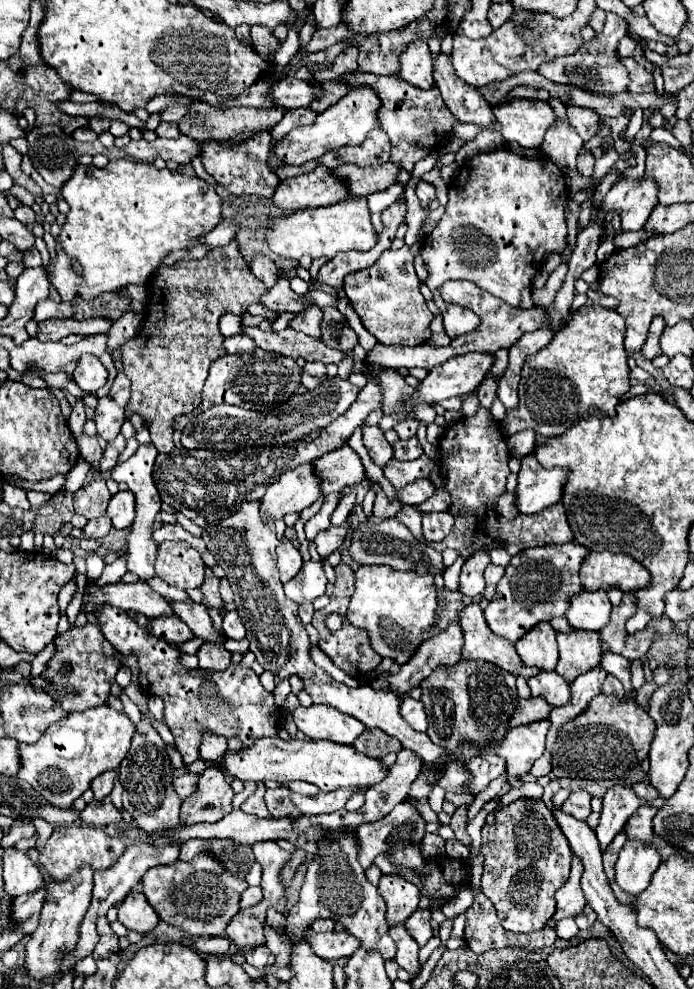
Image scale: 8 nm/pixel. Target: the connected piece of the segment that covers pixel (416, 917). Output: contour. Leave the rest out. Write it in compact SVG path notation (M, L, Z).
M417 908L417 912L411 914L411 918L405 924L409 936L419 944L425 946L429 938L433 936L433 926L431 926L431 912Z

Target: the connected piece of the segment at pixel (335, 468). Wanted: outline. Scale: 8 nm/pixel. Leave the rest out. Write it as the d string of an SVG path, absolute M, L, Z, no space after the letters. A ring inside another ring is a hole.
M347 444L317 458L313 468L315 476L321 482L323 496L327 496L329 492L341 492L345 488L351 488L365 478L361 458Z

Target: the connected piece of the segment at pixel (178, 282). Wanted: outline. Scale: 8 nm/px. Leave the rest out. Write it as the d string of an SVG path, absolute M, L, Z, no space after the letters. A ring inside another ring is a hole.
M235 240L229 246L215 248L207 252L201 260L189 260L189 262L177 262L171 268L159 268L157 274L149 282L151 288L151 302L149 302L149 316L143 324L143 330L135 340L129 340L121 348L121 360L123 360L123 372L131 380L131 400L127 406L127 416L137 412L143 420L151 420L151 442L159 452L171 452L175 448L173 442L173 426L175 418L181 414L189 414L201 404L201 390L207 380L207 370L219 356L225 354L223 348L223 336L219 332L219 318L225 312L243 314L249 304L259 302L259 296L267 292L267 286L257 280L243 256L239 256Z

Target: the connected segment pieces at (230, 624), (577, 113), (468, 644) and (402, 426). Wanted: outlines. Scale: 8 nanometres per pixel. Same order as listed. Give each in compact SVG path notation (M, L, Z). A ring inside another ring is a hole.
M235 610L227 612L225 618L223 618L223 634L227 638L233 638L233 640L243 640L245 638L245 626L239 618L239 614Z
M569 106L567 108L567 116L571 126L577 130L577 134L583 138L583 142L589 142L599 128L599 114L593 112L591 108L579 108L579 106Z
M469 604L463 610L459 610L457 620L461 624L465 638L465 644L461 648L463 660L485 660L511 672L513 676L523 678L531 678L539 672L539 668L523 666L523 662L515 652L515 646L507 644L507 640L499 640L499 636L495 636L487 628L479 604Z
M411 418L411 420L401 420L401 422L397 422L397 424L393 426L393 430L397 432L397 436L403 438L403 440L409 438L409 436L415 436L417 428L419 428L419 422L417 422L415 418Z

